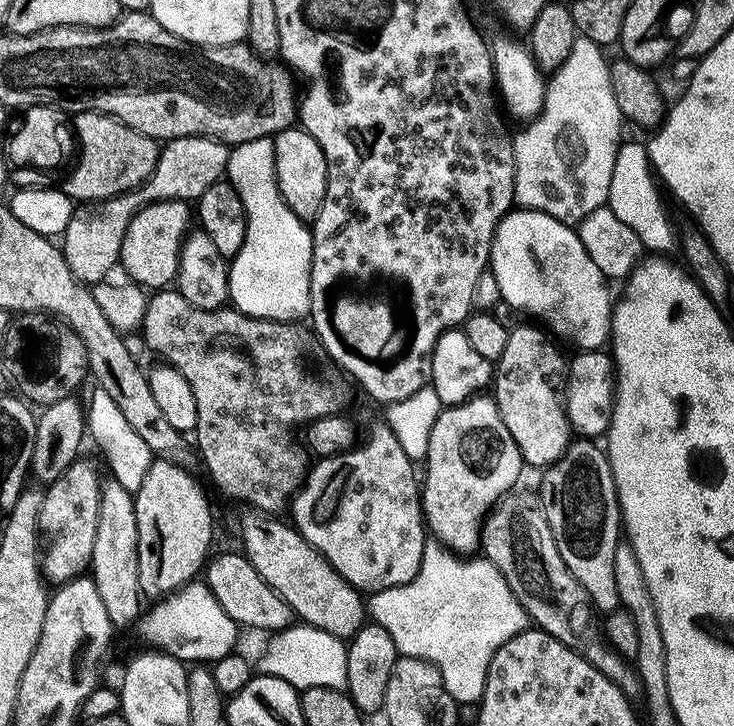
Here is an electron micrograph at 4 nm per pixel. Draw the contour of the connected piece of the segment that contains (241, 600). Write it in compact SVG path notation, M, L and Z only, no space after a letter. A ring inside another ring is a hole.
M228 552L217 560L215 557L207 565L206 583L214 598L218 598L218 606L222 606L222 610L226 610L226 614L230 614L230 618L234 618L234 622L244 630L253 628L256 632L279 634L293 627L291 606L274 589L266 586L262 574L254 570L247 556L236 552Z

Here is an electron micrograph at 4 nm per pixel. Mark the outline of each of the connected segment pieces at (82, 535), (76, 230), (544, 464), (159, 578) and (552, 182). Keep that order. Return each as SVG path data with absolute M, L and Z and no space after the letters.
M77 462L47 489L40 511L40 527L52 541L47 541L42 556L42 571L47 583L63 586L79 580L92 567L94 542L97 541L99 511L102 509L102 479L92 464Z
M205 136L169 141L161 151L155 174L142 188L110 200L79 205L73 211L70 226L62 237L62 251L76 280L89 286L105 281L108 274L121 263L122 246L134 217L146 206L159 201L198 202L202 194L206 194L210 187L227 175L231 151L229 145L206 139Z
M528 324L521 328L513 327L508 333L506 351L494 368L494 399L502 414L502 422L506 422L506 430L510 430L514 442L518 442L518 450L522 450L525 465L529 469L547 470L558 463L574 442L574 427L568 420L565 401L562 399L570 364L569 361L564 361L564 356L560 353L561 345L543 327Z
M172 458L157 459L150 466L142 488L134 495L138 522L138 570L140 591L143 599L159 602L187 588L205 571L209 563L208 551L212 548L212 504L204 488L184 468L176 465Z
M577 37L570 57L549 79L543 111L521 133L515 135L515 192L519 207L558 218L563 224L581 224L600 208L607 207L610 187L620 147L622 126L626 124L616 100L609 59L590 39Z

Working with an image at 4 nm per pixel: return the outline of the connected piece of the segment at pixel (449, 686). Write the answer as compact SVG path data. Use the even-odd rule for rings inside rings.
M435 538L429 539L427 546L424 547L424 561L420 567L420 572L415 578L406 586L398 586L397 588L391 588L385 592L375 593L375 595L367 601L366 612L370 617L371 623L382 626L382 630L386 630L386 634L390 634L390 638L394 638L394 646L400 651L401 657L422 659L436 666L438 670L441 671L441 676L444 679L445 693L454 697L462 706L468 706L468 704L472 704L472 706L479 705L480 699L484 697L490 662L494 662L494 654L498 654L498 650L502 650L502 646L506 646L506 642L510 642L510 638L514 638L518 634L529 631L530 628L528 612L518 602L514 590L510 590L506 578L502 578L500 571L498 571L491 562L486 558L461 558L457 553L453 552L451 548L444 547L444 545Z

